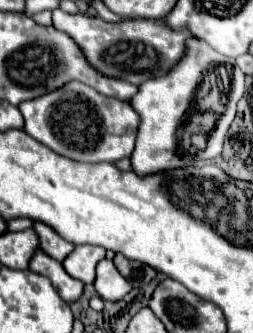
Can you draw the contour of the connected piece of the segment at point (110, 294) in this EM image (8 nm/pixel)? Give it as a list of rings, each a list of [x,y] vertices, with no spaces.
[[[106,258],[100,260],[98,266],[96,266],[96,282],[94,282],[94,288],[96,288],[98,296],[102,300],[108,300],[108,302],[118,302],[118,300],[122,300],[132,290],[132,286],[116,270],[114,262],[112,260],[106,260]]]

